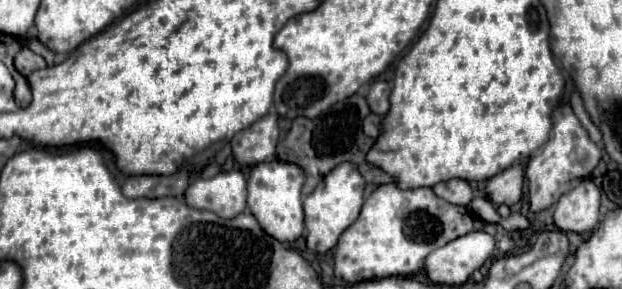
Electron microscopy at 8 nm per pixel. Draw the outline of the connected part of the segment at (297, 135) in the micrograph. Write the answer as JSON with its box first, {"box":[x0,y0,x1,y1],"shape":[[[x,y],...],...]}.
{"box":[277,94,393,196],"shape":[[[353,94],[347,100],[335,104],[327,114],[321,114],[313,120],[307,120],[303,116],[293,120],[293,126],[289,130],[289,134],[285,136],[285,140],[281,140],[277,144],[277,158],[281,162],[291,162],[297,164],[303,172],[305,172],[305,184],[303,184],[303,196],[311,194],[315,190],[315,186],[323,180],[323,176],[327,176],[327,172],[331,172],[337,164],[341,162],[351,162],[365,178],[367,184],[387,184],[393,178],[389,174],[385,174],[381,168],[371,166],[365,162],[365,154],[367,150],[373,146],[373,138],[363,134],[363,118],[369,114],[369,106],[365,102],[365,96],[361,94]]]}

